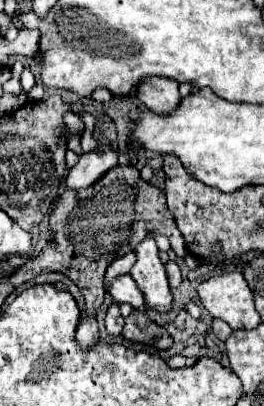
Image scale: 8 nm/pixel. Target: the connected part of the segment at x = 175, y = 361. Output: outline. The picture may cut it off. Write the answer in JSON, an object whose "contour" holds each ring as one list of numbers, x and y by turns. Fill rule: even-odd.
{"contour":[[173,355,167,359,167,365,171,369,179,369,179,367,191,367,197,363,197,357,183,357,183,355]]}

